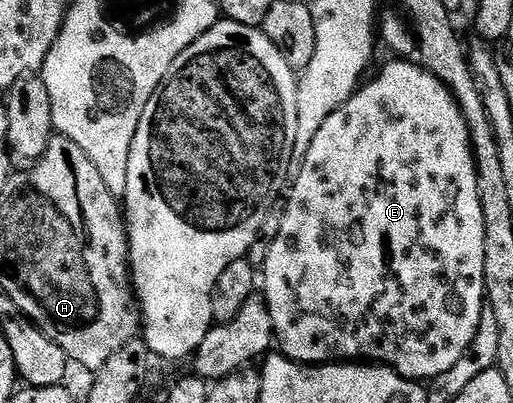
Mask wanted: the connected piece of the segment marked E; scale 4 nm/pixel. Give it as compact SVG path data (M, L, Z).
M390 62L377 75L376 81L369 85L368 82L361 84L351 99L338 107L338 111L334 111L326 123L322 123L295 177L287 194L288 201L286 197L282 227L278 227L278 235L262 266L262 296L270 311L272 332L278 349L280 345L279 352L291 361L306 365L332 363L337 359L367 359L372 363L387 365L403 377L411 377L413 381L421 383L450 371L450 367L454 367L454 363L458 363L458 359L462 359L470 347L486 308L484 220L482 203L478 199L476 160L472 157L472 140L466 121L458 103L452 98L452 92L419 64Z

